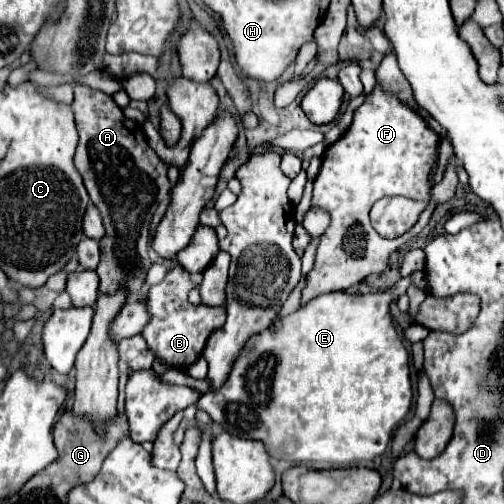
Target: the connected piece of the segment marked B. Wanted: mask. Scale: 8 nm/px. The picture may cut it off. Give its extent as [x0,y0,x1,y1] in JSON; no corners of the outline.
[143,267,225,369]

